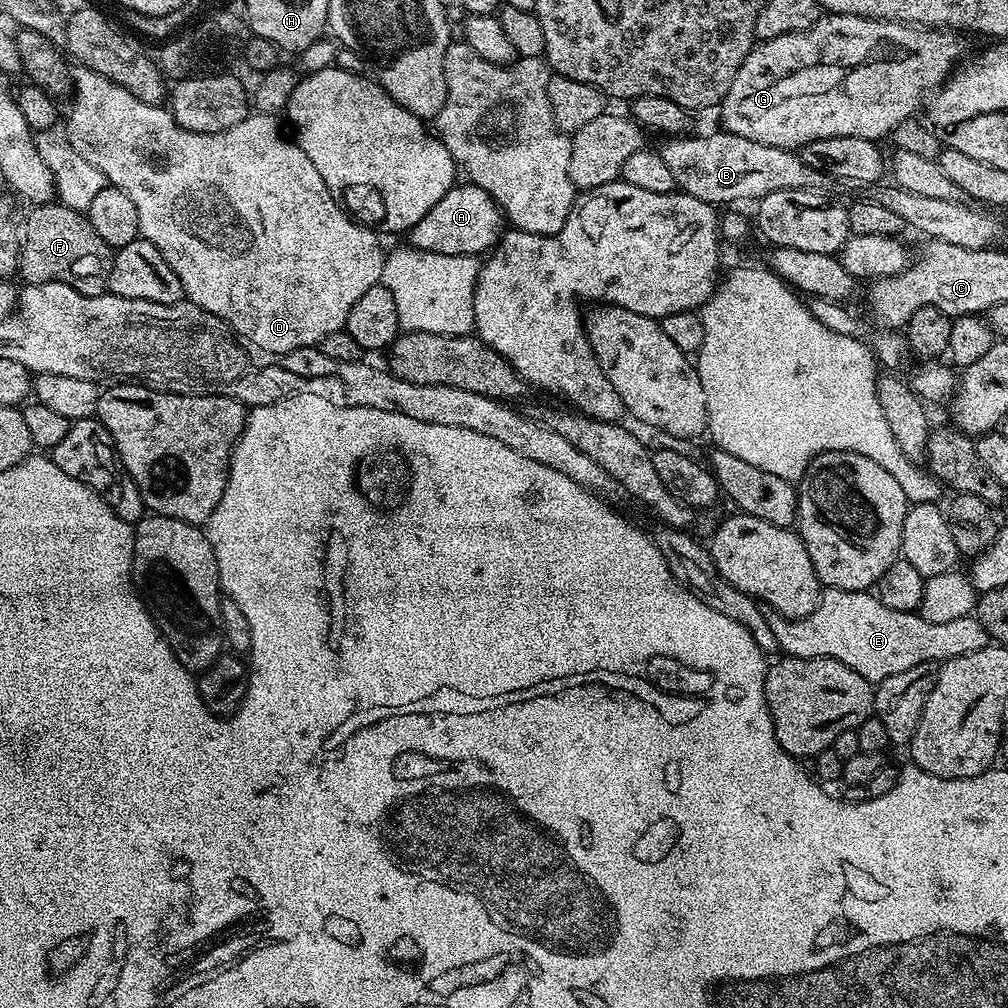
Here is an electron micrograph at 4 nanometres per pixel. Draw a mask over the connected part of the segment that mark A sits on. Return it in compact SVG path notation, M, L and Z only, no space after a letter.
M460 182L442 194L442 198L438 198L438 202L434 202L426 214L422 214L422 218L410 230L410 244L413 248L434 254L476 256L487 253L499 241L505 224L506 217L493 196L474 183Z

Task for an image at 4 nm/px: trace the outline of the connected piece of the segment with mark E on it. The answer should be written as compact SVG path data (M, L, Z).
M829 588L823 593L820 604L805 620L786 620L775 614L768 616L770 630L780 643L780 652L788 656L797 656L813 660L814 658L828 658L837 660L850 666L862 678L879 682L890 678L890 674L902 674L902 670L910 670L910 666L918 666L922 662L936 664L946 660L953 660L962 654L974 654L974 650L989 647L988 632L978 622L975 615L957 618L954 622L940 622L934 624L926 622L916 612L899 612L890 610L890 606L882 606L882 602L871 591L843 592L837 588Z

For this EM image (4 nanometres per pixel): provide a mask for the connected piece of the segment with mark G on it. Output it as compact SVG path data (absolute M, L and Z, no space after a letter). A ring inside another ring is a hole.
M837 12L821 15L820 20L814 22L814 26L810 26L805 32L782 34L782 38L761 40L752 47L750 54L742 62L742 66L738 66L738 74L734 74L734 82L730 82L730 90L719 105L718 113L720 112L721 118L724 119L723 131L733 132L742 138L750 138L750 142L762 142L766 146L789 150L799 150L818 138L853 136L877 142L883 141L883 136L884 139L891 137L892 131L902 122L911 120L917 115L916 107L919 106L920 99L924 95L927 97L947 80L949 72L956 67L962 56L959 39L961 40L961 37L955 31L946 28L925 28L914 24L901 24L899 20L875 20L865 16L851 16Z

